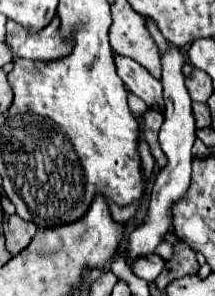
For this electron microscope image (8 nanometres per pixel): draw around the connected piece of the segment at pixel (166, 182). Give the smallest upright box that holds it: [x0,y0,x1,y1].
[127,48,195,260]

